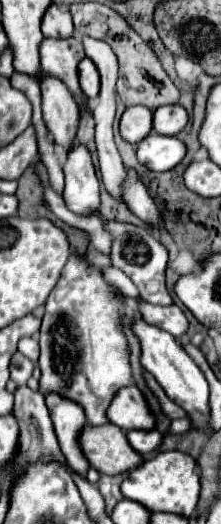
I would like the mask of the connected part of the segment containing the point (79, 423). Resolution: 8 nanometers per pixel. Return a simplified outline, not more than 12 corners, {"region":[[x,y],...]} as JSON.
{"region":[[46,395],[68,469],[86,477],[90,463],[80,447],[82,407]]}

